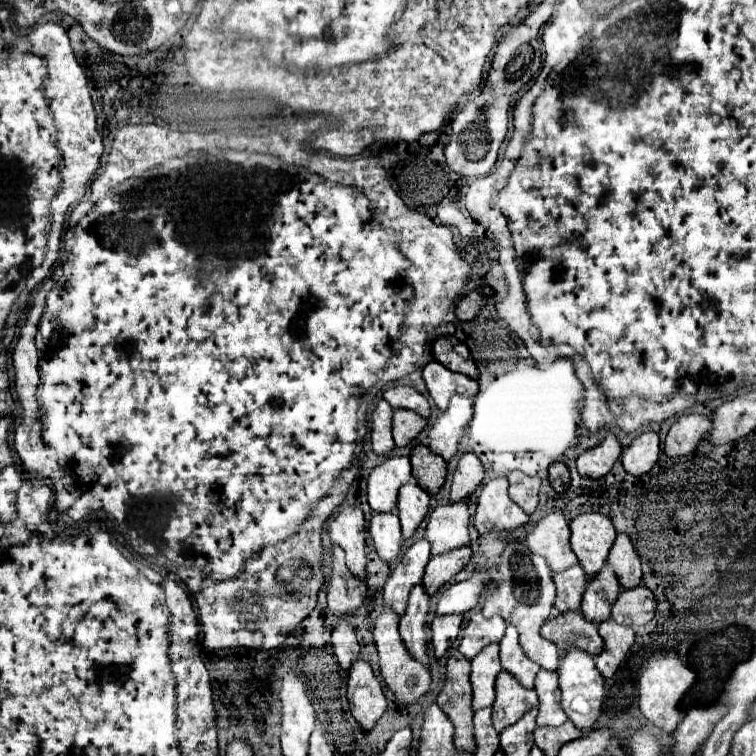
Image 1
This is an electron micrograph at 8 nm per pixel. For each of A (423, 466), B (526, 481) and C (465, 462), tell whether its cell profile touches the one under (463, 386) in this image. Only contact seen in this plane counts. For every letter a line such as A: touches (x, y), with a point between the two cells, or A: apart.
A: apart
B: apart
C: apart

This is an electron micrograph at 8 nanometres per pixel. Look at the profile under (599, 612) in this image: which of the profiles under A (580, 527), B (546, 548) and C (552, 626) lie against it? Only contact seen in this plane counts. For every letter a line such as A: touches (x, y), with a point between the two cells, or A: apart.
A: touches (596, 572)
B: apart
C: touches (587, 617)

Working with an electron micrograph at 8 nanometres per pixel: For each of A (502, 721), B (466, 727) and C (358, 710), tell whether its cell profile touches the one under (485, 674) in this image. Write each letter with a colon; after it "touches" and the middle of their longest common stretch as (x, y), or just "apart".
A: touches (494, 687)
B: touches (471, 686)
C: apart

